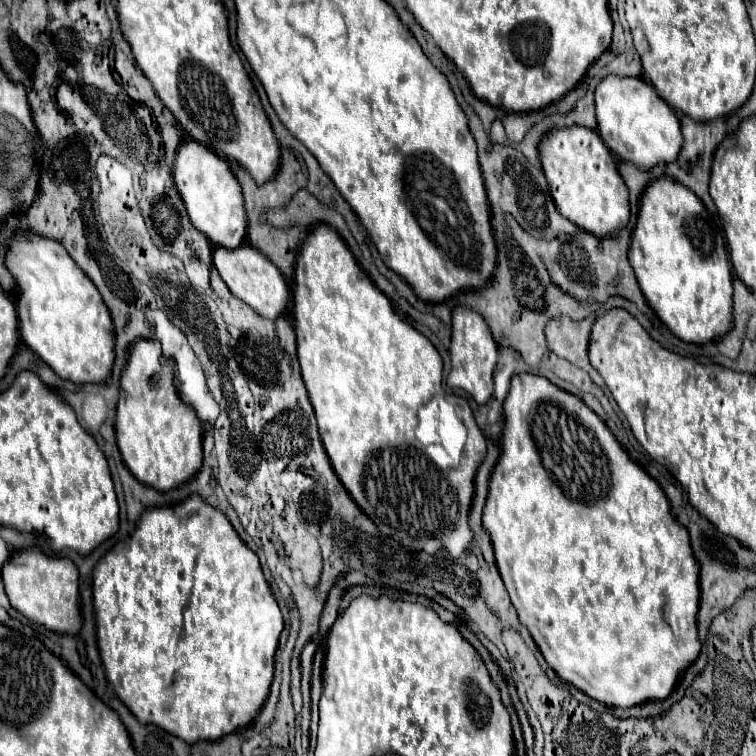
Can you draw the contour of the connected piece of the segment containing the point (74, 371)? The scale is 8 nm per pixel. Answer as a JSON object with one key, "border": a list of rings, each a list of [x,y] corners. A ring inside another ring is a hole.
{"border":[[[18,231],[6,249],[6,269],[16,287],[16,313],[22,341],[38,353],[56,375],[72,383],[102,383],[114,363],[114,327],[94,287],[64,247],[44,235]]]}

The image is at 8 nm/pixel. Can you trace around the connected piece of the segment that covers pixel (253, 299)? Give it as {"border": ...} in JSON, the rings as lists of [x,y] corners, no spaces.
{"border":[[[240,245],[236,249],[216,247],[214,265],[216,265],[222,281],[228,285],[230,293],[236,299],[244,301],[248,307],[252,307],[258,315],[262,315],[266,319],[276,319],[284,311],[288,297],[290,297],[288,285],[282,279],[276,265],[272,265],[256,247],[250,247],[250,245]]]}

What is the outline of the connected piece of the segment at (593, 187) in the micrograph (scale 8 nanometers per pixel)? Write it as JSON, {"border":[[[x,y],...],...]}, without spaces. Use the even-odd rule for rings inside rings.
{"border":[[[580,125],[552,129],[542,137],[538,151],[542,171],[560,215],[594,235],[608,235],[628,223],[628,189],[616,171],[616,159],[600,139],[598,131]]]}

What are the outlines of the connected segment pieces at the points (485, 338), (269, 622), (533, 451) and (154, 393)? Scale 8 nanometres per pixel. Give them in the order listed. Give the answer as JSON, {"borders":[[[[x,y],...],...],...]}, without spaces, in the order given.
{"borders":[[[[452,309],[452,341],[450,341],[450,361],[452,371],[448,375],[448,387],[458,387],[468,391],[476,403],[486,403],[494,393],[494,367],[498,357],[498,345],[480,315],[472,309]]],[[[190,495],[186,501],[174,507],[152,507],[140,515],[138,527],[128,543],[108,551],[94,569],[94,613],[96,613],[96,639],[100,649],[100,659],[106,671],[108,683],[114,687],[120,701],[136,715],[140,723],[156,723],[164,731],[184,739],[186,743],[196,741],[216,741],[220,735],[234,733],[254,721],[262,709],[274,675],[274,653],[278,647],[278,637],[284,629],[284,619],[280,607],[262,575],[258,555],[246,547],[238,537],[230,521],[222,511],[208,505],[200,495]]],[[[520,373],[512,379],[510,393],[504,401],[504,429],[500,439],[500,455],[490,477],[482,521],[484,529],[490,533],[496,565],[506,585],[506,591],[512,599],[512,605],[518,611],[520,623],[526,625],[546,663],[558,673],[562,681],[574,685],[576,689],[584,691],[588,697],[600,703],[622,709],[640,705],[644,701],[668,697],[680,673],[700,653],[700,641],[696,635],[696,607],[700,591],[696,587],[696,559],[692,559],[688,531],[684,531],[684,527],[672,517],[670,503],[662,487],[628,457],[628,453],[618,445],[606,423],[582,399],[556,387],[546,377]]],[[[138,339],[128,349],[128,363],[120,375],[120,399],[116,407],[116,443],[122,453],[124,463],[132,471],[132,475],[158,491],[170,491],[190,477],[202,465],[202,427],[196,419],[196,413],[182,403],[178,391],[174,387],[174,375],[168,373],[168,367],[162,359],[160,343],[152,339]]]]}

